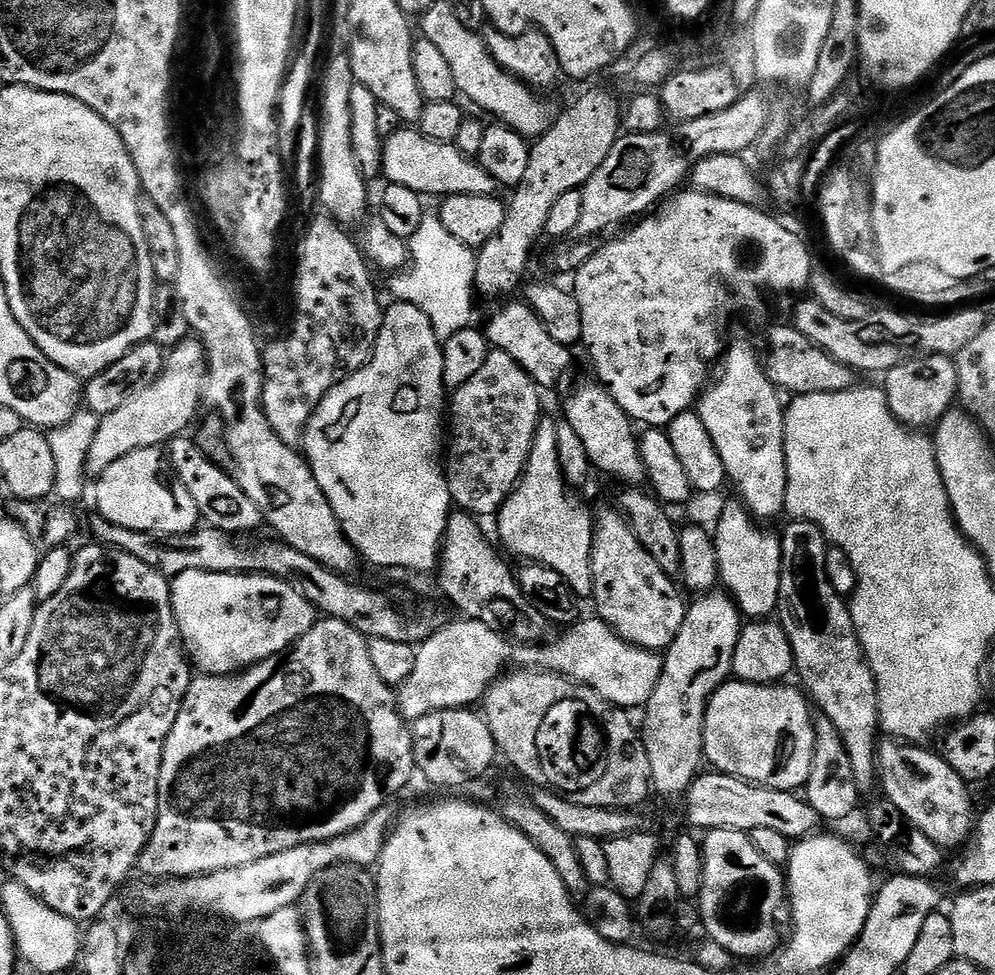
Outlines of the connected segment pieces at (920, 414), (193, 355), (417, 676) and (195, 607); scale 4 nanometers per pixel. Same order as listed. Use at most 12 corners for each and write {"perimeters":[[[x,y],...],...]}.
{"perimeters":[[[919,356],[883,373],[894,418],[939,425],[958,400],[956,362]],[[199,339],[167,353],[162,374],[99,417],[85,470],[98,478],[134,450],[183,437],[202,408]],[[456,618],[399,685],[409,722],[483,701],[513,665],[643,709],[664,669],[603,620],[517,646]],[[263,574],[171,577],[197,673],[285,652],[318,613]]]}

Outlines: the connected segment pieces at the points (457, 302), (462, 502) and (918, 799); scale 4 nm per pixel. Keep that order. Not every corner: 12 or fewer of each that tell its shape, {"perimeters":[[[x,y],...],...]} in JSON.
{"perimeters":[[[439,215],[408,241],[391,299],[436,337],[473,323],[476,252]],[[510,354],[451,393],[453,505],[499,513],[528,465],[542,389]],[[928,746],[877,748],[883,799],[937,849],[969,843],[970,786]]]}

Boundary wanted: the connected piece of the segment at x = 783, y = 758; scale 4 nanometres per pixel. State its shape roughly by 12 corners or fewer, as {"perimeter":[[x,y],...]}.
{"perimeter":[[732,678],[708,699],[704,758],[783,792],[807,785],[809,697]]}

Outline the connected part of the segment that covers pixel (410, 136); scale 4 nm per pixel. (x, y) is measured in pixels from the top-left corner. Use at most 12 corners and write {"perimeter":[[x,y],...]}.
{"perimeter":[[387,133],[382,176],[424,198],[496,196],[455,143]]}

